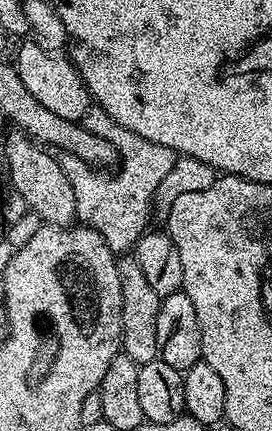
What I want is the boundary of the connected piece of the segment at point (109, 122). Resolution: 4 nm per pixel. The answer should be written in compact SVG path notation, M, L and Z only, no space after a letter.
M102 111L96 114L95 122L90 122L89 128L92 133L109 139L109 143L119 150L117 168L114 172L96 169L71 153L63 153L59 157L59 166L73 187L73 199L77 199L76 218L97 231L115 254L123 255L134 250L140 237L148 232L147 220L153 214L155 192L165 175L173 170L177 154L161 143L149 143L149 139L141 139L141 135L121 127Z

